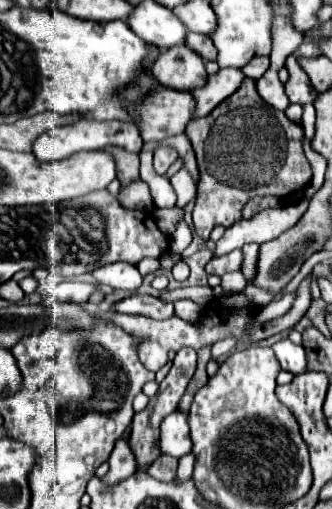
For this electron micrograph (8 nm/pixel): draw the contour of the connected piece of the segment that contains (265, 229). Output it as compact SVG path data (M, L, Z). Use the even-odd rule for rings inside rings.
M301 200L297 204L289 204L287 208L263 210L251 220L239 220L237 224L225 230L223 238L215 244L213 256L229 254L231 250L237 250L247 242L263 244L271 238L277 238L281 232L293 226L303 216L305 210L307 210L307 200Z

